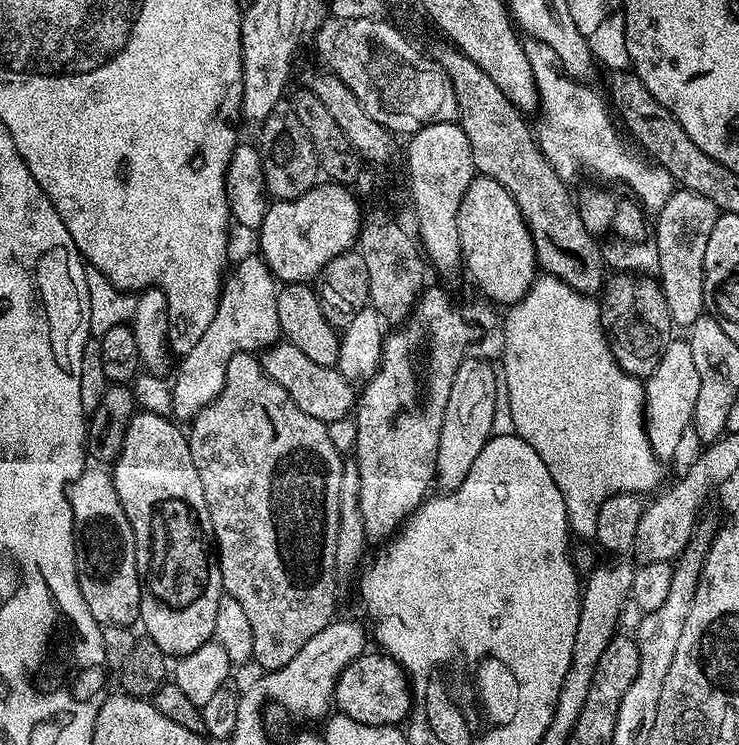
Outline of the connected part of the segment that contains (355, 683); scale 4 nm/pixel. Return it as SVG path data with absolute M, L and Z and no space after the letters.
M379 651L371 652L351 660L346 670L342 670L336 679L335 707L339 715L349 716L354 722L370 726L403 725L412 710L412 689L408 673L391 656Z

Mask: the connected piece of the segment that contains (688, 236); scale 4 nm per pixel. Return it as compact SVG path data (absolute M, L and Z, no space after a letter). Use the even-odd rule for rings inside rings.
M673 191L672 197L659 210L657 222L654 222L654 239L658 246L658 283L664 292L668 313L677 329L687 330L700 316L705 315L704 307L704 263L706 262L706 246L710 242L710 234L714 234L714 226L721 212L710 202L710 198L702 198L702 194Z

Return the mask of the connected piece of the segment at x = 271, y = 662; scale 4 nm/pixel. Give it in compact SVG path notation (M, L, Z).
M239 352L230 358L226 366L226 378L218 398L210 402L200 411L197 416L190 421L190 427L187 429L188 445L190 446L190 458L194 458L194 467L202 478L202 494L206 494L206 506L210 510L210 522L212 523L212 532L216 536L216 554L220 557L220 573L224 583L224 592L232 596L235 601L242 606L246 613L253 630L254 646L252 660L260 663L264 670L275 670L286 666L318 630L326 630L326 626L331 624L336 612L336 584L338 577L336 575L336 559L334 550L338 542L338 502L339 487L342 485L342 474L344 460L342 454L337 450L330 440L328 425L324 424L318 418L310 418L303 410L298 410L294 406L294 398L282 390L264 372L259 359L253 353Z

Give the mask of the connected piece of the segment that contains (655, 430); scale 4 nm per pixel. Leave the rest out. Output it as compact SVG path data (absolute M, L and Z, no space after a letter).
M673 338L664 347L658 366L646 377L644 384L644 410L648 440L652 451L661 461L667 462L680 448L684 431L693 427L692 415L698 402L698 369L694 366L694 353L687 339Z

